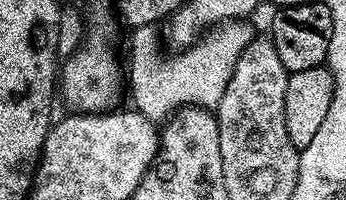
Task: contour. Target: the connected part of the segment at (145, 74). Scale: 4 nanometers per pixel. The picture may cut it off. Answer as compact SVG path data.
M243 21L226 22L208 32L211 34L207 37L205 35L163 60L151 53L151 46L157 41L157 27L154 24L136 26L131 37L131 65L127 67L127 81L129 77L136 112L159 123L185 105L216 108L234 73L239 55L253 38L253 31L245 24Z

